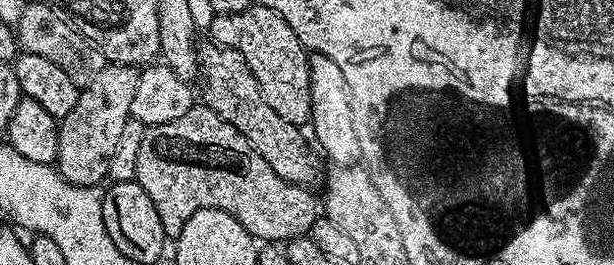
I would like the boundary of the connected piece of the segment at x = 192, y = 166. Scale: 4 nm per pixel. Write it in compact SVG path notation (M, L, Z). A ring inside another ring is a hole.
M193 106L182 118L174 118L174 122L144 128L135 180L150 194L168 238L179 236L190 214L207 208L217 208L238 218L260 242L287 242L311 233L318 215L318 200L308 193L311 191L307 187L283 181L274 174L234 126L203 106Z

